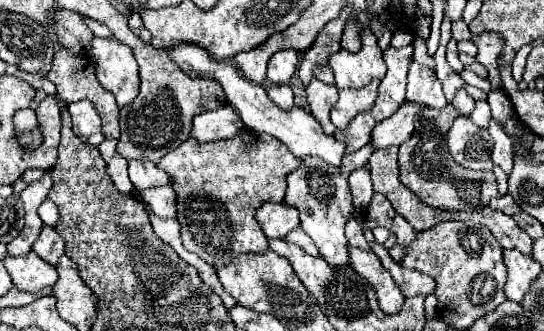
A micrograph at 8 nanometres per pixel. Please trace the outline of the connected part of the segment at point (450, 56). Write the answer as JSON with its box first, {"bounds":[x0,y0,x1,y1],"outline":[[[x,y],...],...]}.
{"bounds":[446,38,464,73],"outline":[[[451,38],[446,46],[446,59],[452,69],[460,73],[464,69],[464,65],[458,57],[457,45],[458,42],[454,38]]]}

